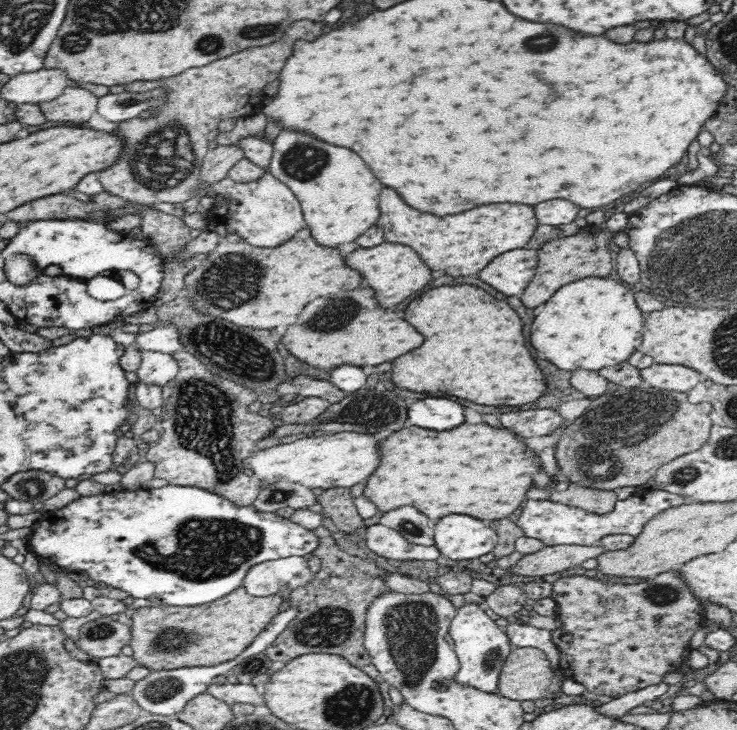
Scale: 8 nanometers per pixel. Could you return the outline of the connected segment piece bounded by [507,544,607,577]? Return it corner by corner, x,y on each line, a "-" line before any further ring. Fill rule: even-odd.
545,545
538,552
529,555
522,555
514,566
508,568
508,573
518,576
546,576
546,574
556,574
568,570
572,566
578,566
597,558
605,553
607,548
600,546
582,545

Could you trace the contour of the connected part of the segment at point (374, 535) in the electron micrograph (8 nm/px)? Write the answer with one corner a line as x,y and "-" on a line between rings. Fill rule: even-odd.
378,522
366,529
368,548
390,560
436,560
441,552
436,546
408,542
399,532

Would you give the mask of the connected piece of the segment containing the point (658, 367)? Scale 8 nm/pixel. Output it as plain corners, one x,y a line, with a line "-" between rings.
653,364
641,370
642,379
649,387
686,394
703,382
696,370
680,364

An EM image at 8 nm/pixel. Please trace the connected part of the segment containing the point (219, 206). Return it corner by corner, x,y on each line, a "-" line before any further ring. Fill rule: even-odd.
270,172
249,183
236,182
228,176
210,188
217,194
212,208
203,213
207,220
206,230
220,238
234,234
252,246
276,248
307,226
297,196

